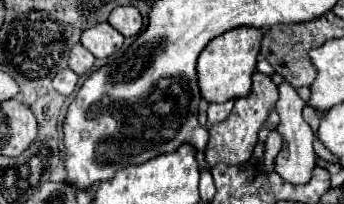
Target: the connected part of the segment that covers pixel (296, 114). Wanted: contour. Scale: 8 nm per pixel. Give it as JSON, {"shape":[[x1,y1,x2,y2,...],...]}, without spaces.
{"shape":[[284,80,280,86,280,98,276,102,276,112,280,117,280,123,277,131,282,134,282,150,276,158,276,172,290,184,298,186,298,184,306,184,310,178,312,178,312,170,316,166,316,154,312,150,312,140,314,140,314,134,312,134,312,128,308,126,308,123,303,118,304,100,296,94,296,90,292,88,292,84,288,80]]}

